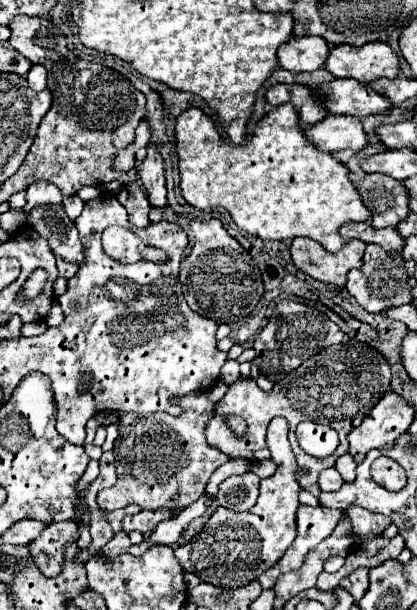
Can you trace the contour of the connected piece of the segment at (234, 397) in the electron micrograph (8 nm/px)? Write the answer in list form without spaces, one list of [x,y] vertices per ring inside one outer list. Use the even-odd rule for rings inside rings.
[[[347,339],[339,345],[331,345],[323,351],[319,351],[315,357],[307,359],[303,365],[299,365],[293,373],[289,373],[283,381],[275,383],[271,393],[263,393],[257,383],[249,377],[241,377],[233,385],[229,385],[227,393],[223,395],[221,401],[215,403],[215,413],[211,421],[207,423],[205,437],[209,445],[215,445],[229,457],[243,457],[249,461],[261,461],[269,459],[267,445],[265,445],[265,433],[267,425],[273,417],[285,417],[289,423],[289,441],[293,447],[293,453],[297,457],[297,481],[299,485],[309,491],[311,495],[318,497],[319,489],[317,477],[325,467],[331,467],[335,459],[343,453],[347,453],[347,433],[361,425],[363,415],[379,403],[379,399],[389,391],[391,383],[391,363],[371,345],[361,343],[357,339]],[[227,417],[243,417],[247,421],[247,433],[243,437],[235,437],[231,429],[227,429]],[[301,421],[315,421],[333,427],[341,443],[335,449],[331,457],[325,459],[313,459],[311,455],[303,453],[299,443],[295,441],[295,427]]]

